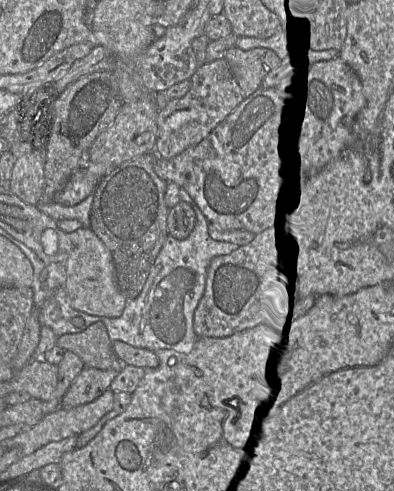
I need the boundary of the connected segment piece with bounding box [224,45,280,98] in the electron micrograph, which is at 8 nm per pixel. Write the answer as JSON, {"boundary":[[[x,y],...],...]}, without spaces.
{"boundary":[[[235,45],[225,52],[224,58],[245,98],[252,95],[280,63],[275,51],[261,47],[242,50]]]}

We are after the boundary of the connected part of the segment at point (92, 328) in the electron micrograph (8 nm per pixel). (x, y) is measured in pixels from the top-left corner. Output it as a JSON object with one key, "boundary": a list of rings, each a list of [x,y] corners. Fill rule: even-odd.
{"boundary":[[[103,323],[91,324],[84,331],[57,338],[56,345],[75,353],[86,367],[120,372],[123,363],[115,355]]]}

